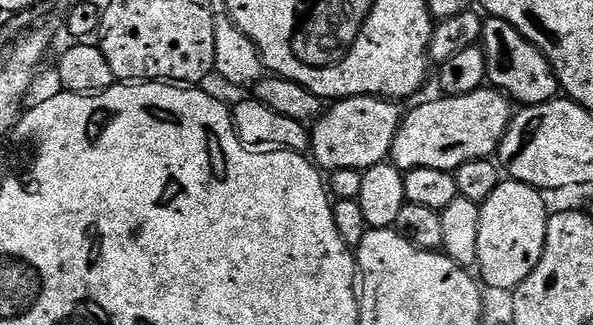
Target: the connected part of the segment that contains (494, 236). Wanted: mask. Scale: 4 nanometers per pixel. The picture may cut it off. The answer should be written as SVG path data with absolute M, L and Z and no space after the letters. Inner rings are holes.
M502 179L501 184L481 205L481 217L479 218L479 258L476 271L481 272L480 279L485 288L508 288L510 290L519 287L523 281L535 270L535 266L541 261L545 252L545 239L547 238L547 222L550 209L545 209L545 200L540 191L527 186L518 180Z

